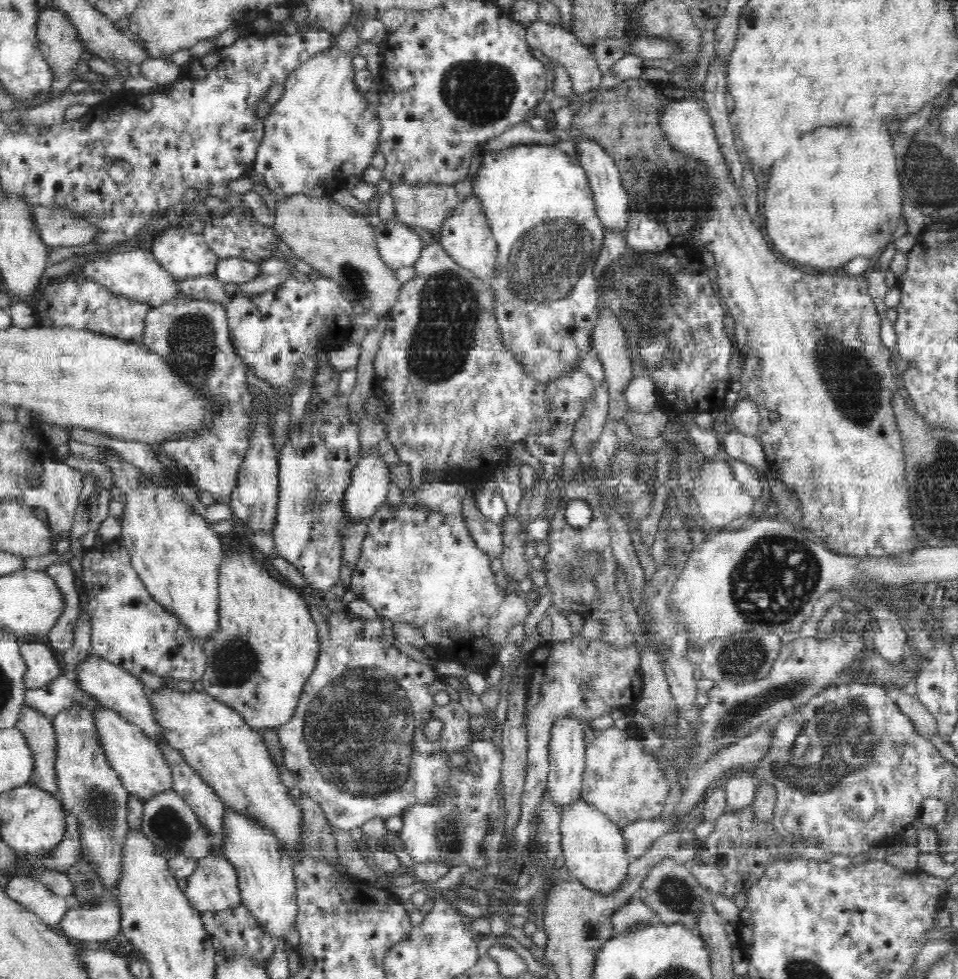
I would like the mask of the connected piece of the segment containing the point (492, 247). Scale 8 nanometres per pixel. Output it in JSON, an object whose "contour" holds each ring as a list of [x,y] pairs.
{"contour":[[[474,191],[458,201],[452,212],[435,231],[437,246],[451,256],[462,268],[472,271],[477,277],[488,280],[497,255],[497,242],[486,216],[484,201]]]}

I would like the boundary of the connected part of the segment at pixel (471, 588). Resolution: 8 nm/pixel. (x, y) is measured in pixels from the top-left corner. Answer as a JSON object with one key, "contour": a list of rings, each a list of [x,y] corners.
{"contour":[[[408,503],[398,507],[382,505],[371,517],[350,589],[357,598],[372,605],[388,623],[406,622],[418,628],[427,644],[434,646],[437,660],[461,664],[466,670],[470,691],[482,695],[487,689],[486,674],[492,656],[502,650],[512,628],[530,614],[532,608],[528,606],[528,598],[534,593],[518,592],[517,586],[500,586],[490,567],[490,554],[478,547],[461,515],[444,516]]]}

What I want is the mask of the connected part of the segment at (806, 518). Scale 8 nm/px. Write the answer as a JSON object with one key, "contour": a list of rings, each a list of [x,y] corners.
{"contour":[[[685,99],[680,104],[670,106],[666,110],[666,114],[662,116],[662,128],[674,147],[680,147],[683,152],[687,152],[687,154],[691,154],[691,156],[695,156],[699,160],[706,161],[706,165],[712,169],[716,185],[720,189],[720,194],[714,198],[716,212],[712,214],[712,218],[708,222],[702,224],[702,228],[694,234],[694,240],[690,240],[687,245],[693,248],[700,248],[704,245],[714,255],[717,266],[719,296],[721,300],[726,302],[726,306],[728,306],[727,312],[736,319],[734,322],[736,323],[734,334],[735,345],[739,350],[738,355],[740,355],[743,361],[743,372],[739,382],[748,393],[747,399],[752,400],[758,405],[761,420],[757,434],[760,436],[758,439],[764,445],[764,452],[770,465],[769,467],[778,474],[777,477],[784,481],[784,484],[790,486],[801,502],[803,514],[801,520],[802,530],[817,540],[826,540],[828,542],[826,546],[832,552],[836,552],[836,554],[873,558],[874,560],[884,560],[885,558],[885,560],[895,560],[895,562],[902,562],[902,558],[906,560],[904,556],[910,556],[910,554],[922,550],[928,544],[924,543],[924,539],[918,535],[914,524],[914,517],[912,517],[912,510],[910,510],[910,493],[905,468],[903,467],[901,439],[896,429],[893,408],[891,407],[892,396],[894,396],[892,392],[896,390],[897,384],[894,384],[894,380],[880,382],[880,374],[874,372],[874,368],[872,368],[874,366],[872,358],[876,358],[878,364],[884,364],[888,360],[888,347],[883,346],[880,336],[881,318],[874,306],[874,299],[872,299],[872,295],[868,291],[869,286],[866,276],[864,274],[850,276],[850,274],[841,270],[812,270],[801,264],[781,260],[776,255],[776,250],[770,248],[770,244],[764,240],[762,233],[756,230],[756,227],[749,219],[744,205],[742,205],[742,199],[738,197],[737,192],[733,189],[733,184],[731,184],[731,179],[727,173],[724,159],[720,155],[720,148],[718,148],[707,113],[703,112],[693,100]]]}

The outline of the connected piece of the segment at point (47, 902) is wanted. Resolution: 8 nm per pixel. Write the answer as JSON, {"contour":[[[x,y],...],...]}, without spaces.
{"contour":[[[10,877],[8,878],[8,884],[3,889],[8,898],[20,904],[25,910],[36,914],[42,921],[52,926],[62,922],[64,916],[67,916],[72,903],[60,896],[56,896],[51,888],[48,888],[43,882],[34,877]]]}

